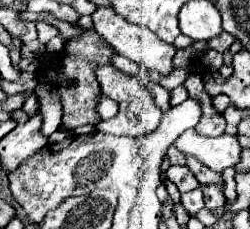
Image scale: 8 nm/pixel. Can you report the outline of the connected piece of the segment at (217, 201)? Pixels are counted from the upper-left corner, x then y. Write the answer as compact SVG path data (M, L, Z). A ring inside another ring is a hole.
M209 185L209 187L203 187L203 193L205 193L205 207L207 209L217 209L217 207L225 207L225 195L223 195L223 189L217 189L215 185Z

